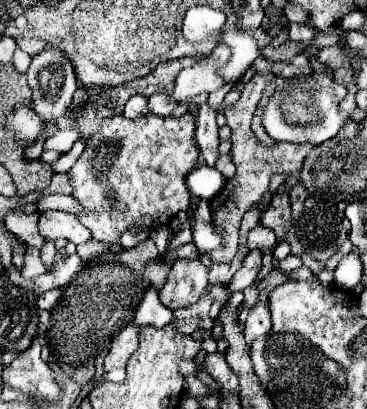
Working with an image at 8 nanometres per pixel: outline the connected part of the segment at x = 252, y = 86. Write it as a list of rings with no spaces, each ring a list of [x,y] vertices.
[[[255,75],[243,89],[241,97],[237,103],[225,107],[225,117],[227,117],[227,125],[231,127],[233,135],[231,135],[231,157],[233,163],[237,167],[237,175],[233,179],[229,179],[223,187],[223,191],[211,199],[211,215],[213,215],[213,223],[217,225],[217,229],[221,231],[223,237],[223,245],[215,251],[209,253],[209,257],[213,259],[213,263],[229,263],[233,261],[235,253],[237,253],[237,239],[239,239],[239,225],[241,225],[241,217],[243,213],[253,207],[255,203],[259,203],[263,199],[263,195],[269,191],[269,181],[275,173],[289,177],[297,177],[301,173],[301,165],[303,159],[307,157],[307,153],[313,149],[311,143],[273,143],[271,147],[265,147],[263,143],[257,141],[257,137],[251,131],[251,119],[257,111],[259,99],[267,87],[267,77],[259,77]]]

